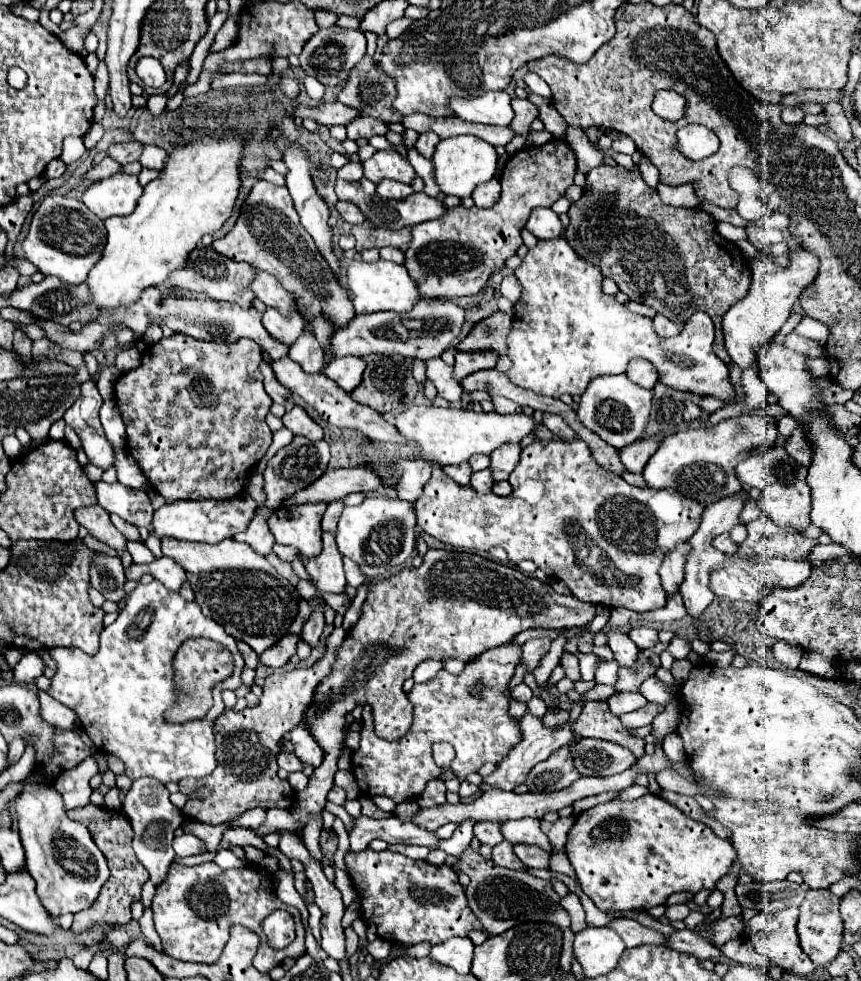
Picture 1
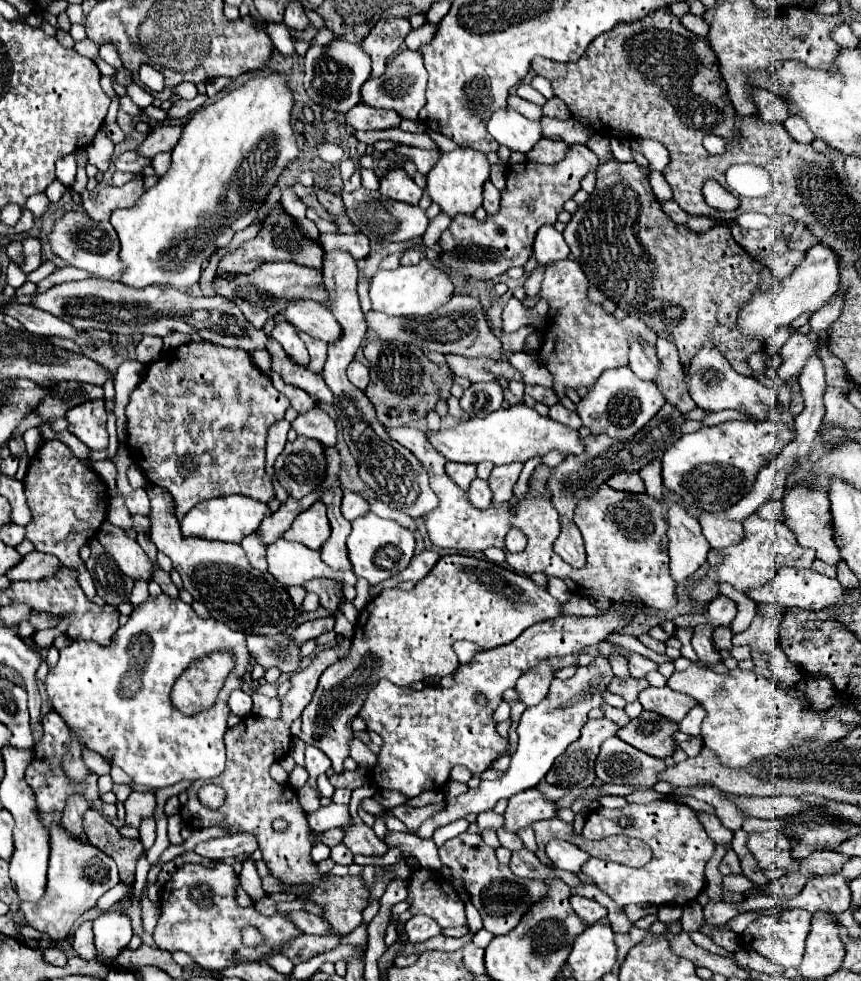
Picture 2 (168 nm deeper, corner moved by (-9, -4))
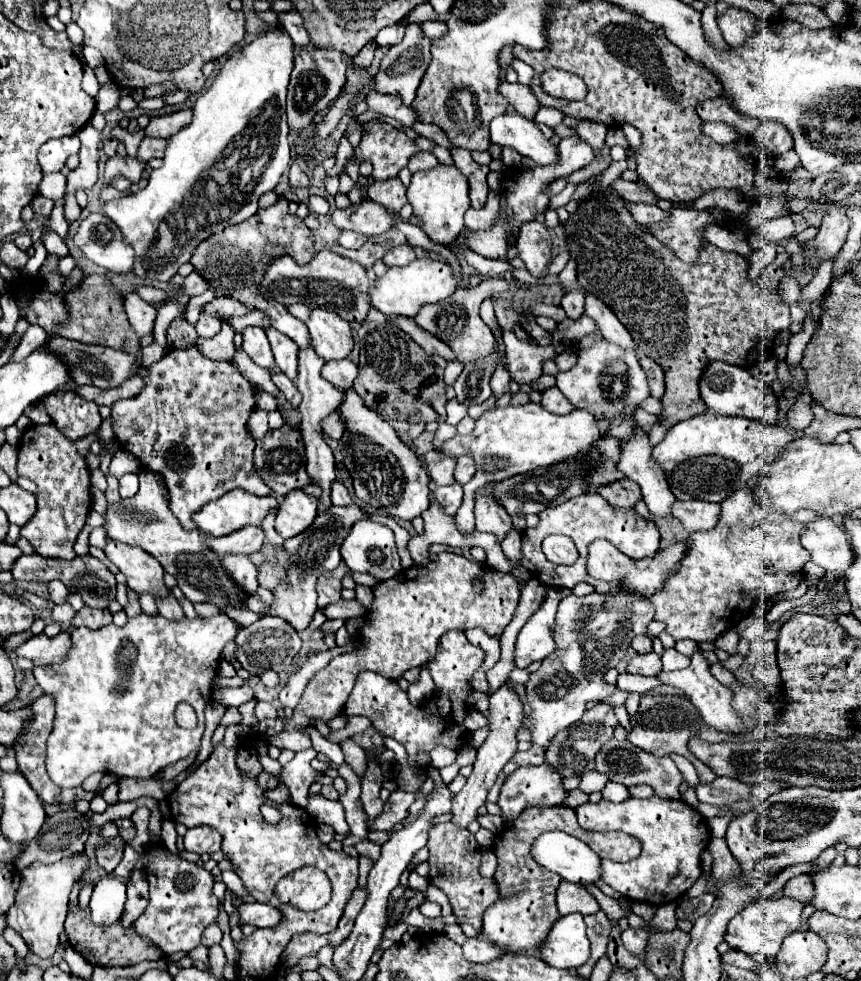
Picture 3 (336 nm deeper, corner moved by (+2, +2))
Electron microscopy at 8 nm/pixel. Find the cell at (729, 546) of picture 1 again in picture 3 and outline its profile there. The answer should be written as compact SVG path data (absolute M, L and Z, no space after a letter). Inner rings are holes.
M676 500L672 506L672 514L682 522L688 532L712 530L720 520L720 504L710 504L702 500L680 502Z

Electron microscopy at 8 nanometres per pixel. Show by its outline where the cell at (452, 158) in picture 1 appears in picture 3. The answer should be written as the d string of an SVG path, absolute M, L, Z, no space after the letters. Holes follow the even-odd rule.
M438 164L430 170L416 172L408 186L408 202L412 204L414 214L422 218L424 232L430 240L438 244L454 244L464 230L464 212L470 208L468 180L456 164Z

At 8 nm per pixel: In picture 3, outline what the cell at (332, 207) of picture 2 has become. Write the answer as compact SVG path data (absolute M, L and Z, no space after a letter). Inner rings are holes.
M294 162L292 166L290 166L290 186L292 188L308 188L310 186L310 180L308 180L308 176L302 172L302 168Z

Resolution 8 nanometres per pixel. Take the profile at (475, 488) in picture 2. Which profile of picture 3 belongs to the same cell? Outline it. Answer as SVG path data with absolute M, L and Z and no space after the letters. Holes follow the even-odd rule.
M454 482L454 484L450 484L450 486L436 488L436 490L434 490L434 496L436 496L436 500L444 506L444 510L446 510L448 514L456 514L456 510L458 510L460 504L462 504L462 498L464 498L462 484Z

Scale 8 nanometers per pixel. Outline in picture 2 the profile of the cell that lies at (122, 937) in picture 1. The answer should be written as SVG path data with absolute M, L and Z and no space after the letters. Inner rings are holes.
M103 912L93 920L95 932L96 959L101 964L111 964L111 960L119 954L123 946L129 944L131 932L131 918L123 912Z

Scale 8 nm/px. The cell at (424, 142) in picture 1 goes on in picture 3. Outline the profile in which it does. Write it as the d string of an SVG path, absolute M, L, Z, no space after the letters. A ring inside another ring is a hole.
M416 152L410 162L408 162L408 168L410 172L420 172L420 170L428 170L428 168L434 168L438 164L438 160L432 156L432 152Z

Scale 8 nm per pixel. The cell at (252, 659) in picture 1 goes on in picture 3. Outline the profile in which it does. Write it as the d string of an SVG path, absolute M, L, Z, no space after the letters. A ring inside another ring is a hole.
M266 616L262 620L254 622L252 626L242 628L236 634L236 658L242 664L242 668L254 676L262 674L266 670L282 672L284 668L288 668L292 664L292 660L300 652L300 646L302 646L302 642L300 642L298 632L290 624L286 624L286 620L282 620L278 616Z

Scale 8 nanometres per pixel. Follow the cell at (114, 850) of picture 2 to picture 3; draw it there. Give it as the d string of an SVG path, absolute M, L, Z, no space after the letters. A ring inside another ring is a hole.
M116 836L110 844L104 844L104 846L98 846L96 848L96 858L98 858L98 864L106 870L106 872L114 872L114 868L122 862L122 856L124 856L124 846L126 842Z

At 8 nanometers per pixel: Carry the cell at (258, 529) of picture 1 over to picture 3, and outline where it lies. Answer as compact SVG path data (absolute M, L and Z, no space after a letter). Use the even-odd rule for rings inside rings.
M226 554L224 558L224 568L228 568L228 572L232 572L232 578L240 584L244 584L244 588L248 588L248 592L256 592L258 588L258 568L256 564L250 560L250 556L246 554Z

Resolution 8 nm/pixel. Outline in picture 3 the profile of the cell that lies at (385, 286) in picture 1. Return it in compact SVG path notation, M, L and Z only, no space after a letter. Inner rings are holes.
M418 258L408 266L392 266L384 276L376 278L368 288L368 298L376 310L386 316L416 316L422 304L440 302L456 290L456 282L452 280L452 268L446 262L432 258Z

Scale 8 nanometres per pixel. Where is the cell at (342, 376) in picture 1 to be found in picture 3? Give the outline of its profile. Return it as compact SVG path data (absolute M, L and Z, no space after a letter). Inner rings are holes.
M348 358L332 360L332 362L326 362L326 364L324 364L322 376L324 376L330 384L334 384L336 388L348 390L348 388L352 388L354 378L358 376L358 366L356 366L352 360L348 360Z

